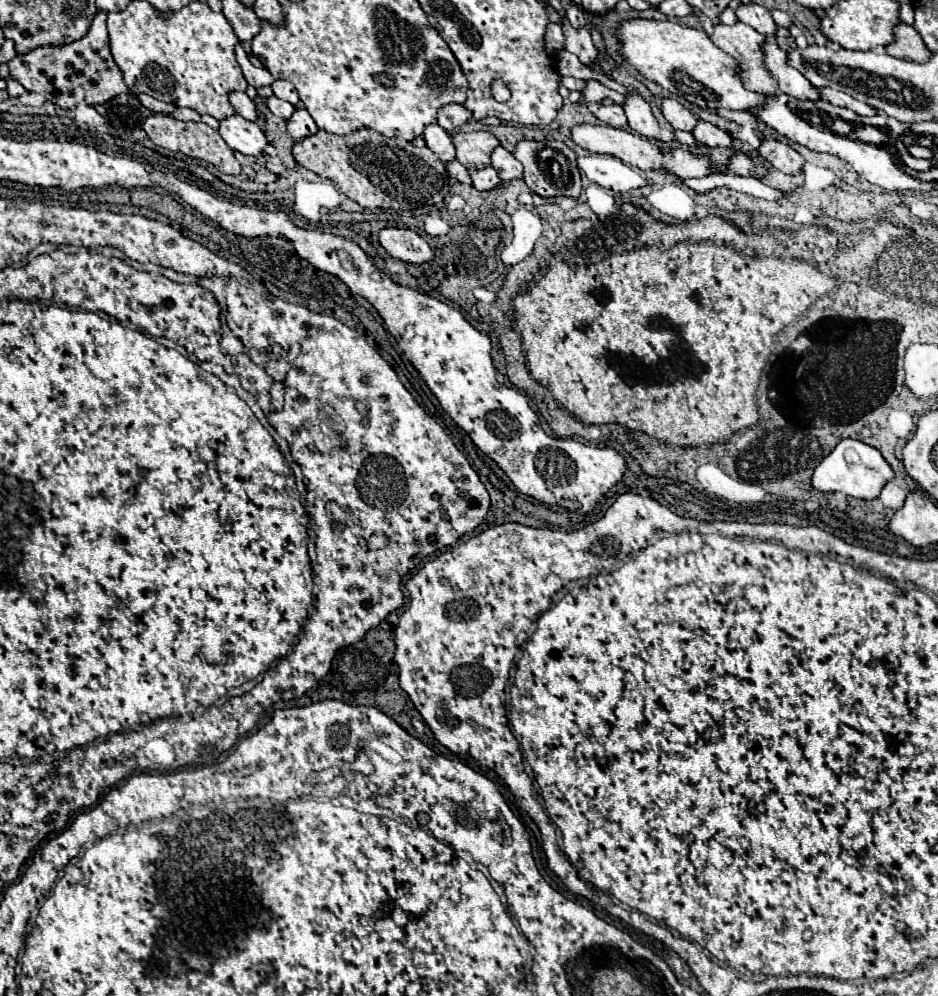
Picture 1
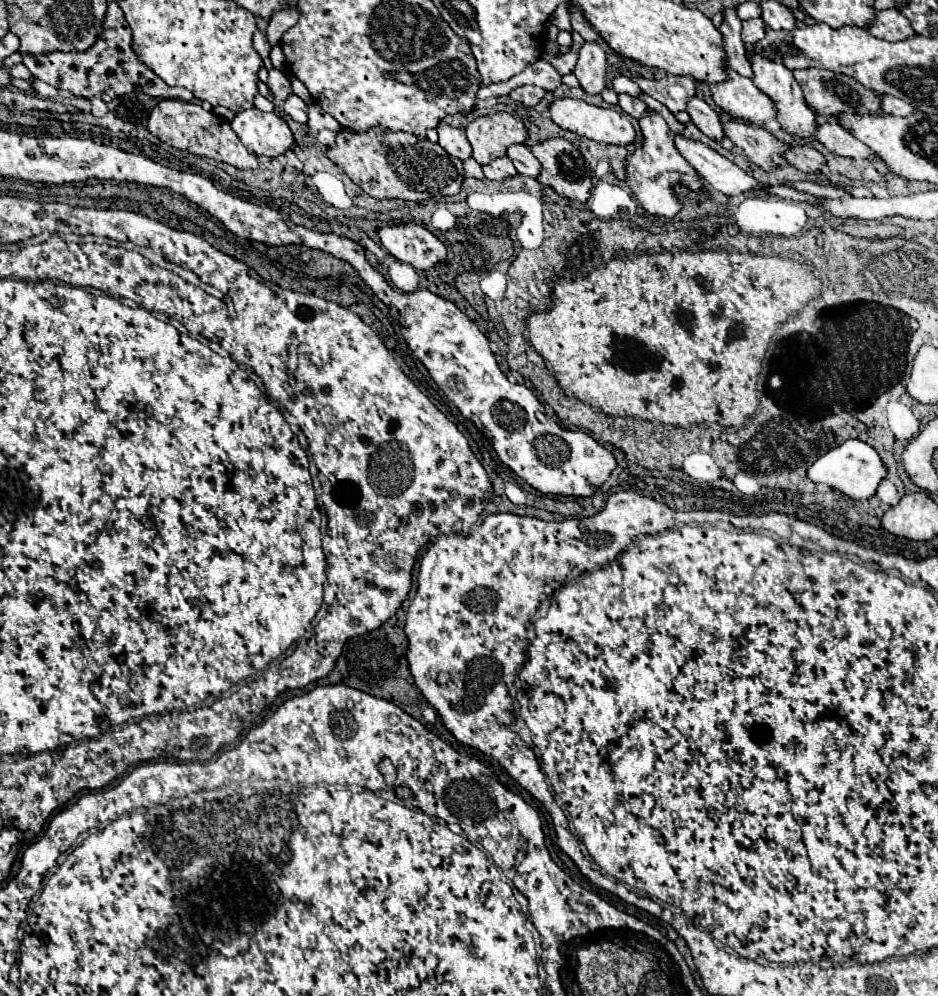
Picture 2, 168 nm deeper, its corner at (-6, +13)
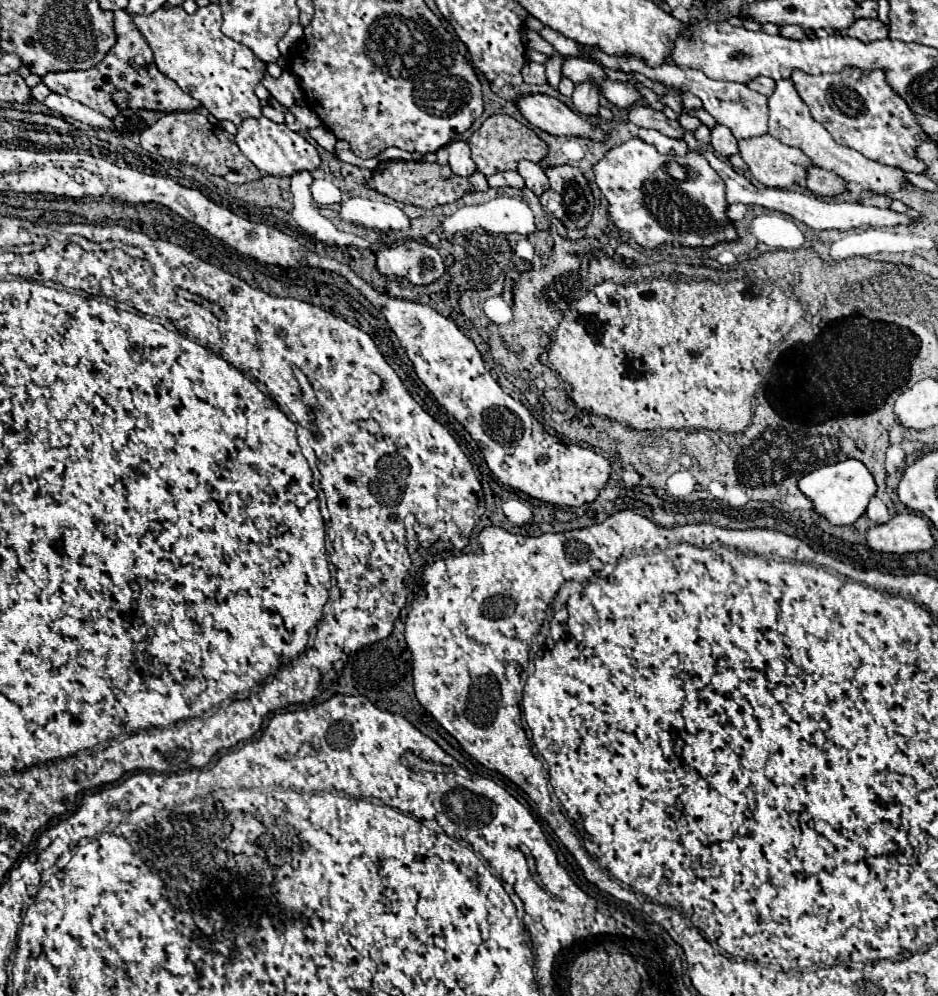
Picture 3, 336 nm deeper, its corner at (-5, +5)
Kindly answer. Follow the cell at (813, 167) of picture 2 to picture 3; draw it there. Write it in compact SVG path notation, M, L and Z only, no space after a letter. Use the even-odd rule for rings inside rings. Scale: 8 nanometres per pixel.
M813 166L807 170L805 184L817 196L837 196L837 194L847 190L845 180L841 176L837 176L835 172L823 170L819 166Z

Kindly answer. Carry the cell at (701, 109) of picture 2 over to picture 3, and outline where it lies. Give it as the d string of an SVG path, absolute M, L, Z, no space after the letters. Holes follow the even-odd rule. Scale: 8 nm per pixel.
M721 124L711 128L711 146L719 156L725 156L725 158L729 158L731 154L737 152L735 136L731 132L727 132L727 128L723 128Z

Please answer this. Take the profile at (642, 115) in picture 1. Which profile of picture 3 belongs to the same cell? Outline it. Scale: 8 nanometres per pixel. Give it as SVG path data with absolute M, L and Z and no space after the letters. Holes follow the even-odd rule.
M631 138L629 142L609 150L605 158L593 166L593 172L603 196L609 200L611 222L619 230L629 232L643 248L655 248L663 242L681 246L713 246L723 240L737 240L735 228L725 216L725 184L701 154L699 158L683 158L681 166L675 158L659 154L641 138Z

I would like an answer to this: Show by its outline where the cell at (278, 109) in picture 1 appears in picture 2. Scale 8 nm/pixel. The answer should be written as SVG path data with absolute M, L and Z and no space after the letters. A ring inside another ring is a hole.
M288 96L286 98L286 102L284 102L284 112L292 118L292 120L296 120L296 122L300 122L300 124L306 124L308 122L308 108L306 108L306 104L298 98L298 96Z

